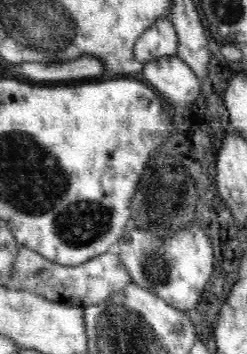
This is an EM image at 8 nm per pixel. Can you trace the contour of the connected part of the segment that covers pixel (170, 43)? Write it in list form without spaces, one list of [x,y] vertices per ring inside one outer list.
[[[169,16],[158,19],[143,35],[135,41],[135,56],[141,62],[149,62],[156,58],[174,56],[177,53],[178,38]]]

